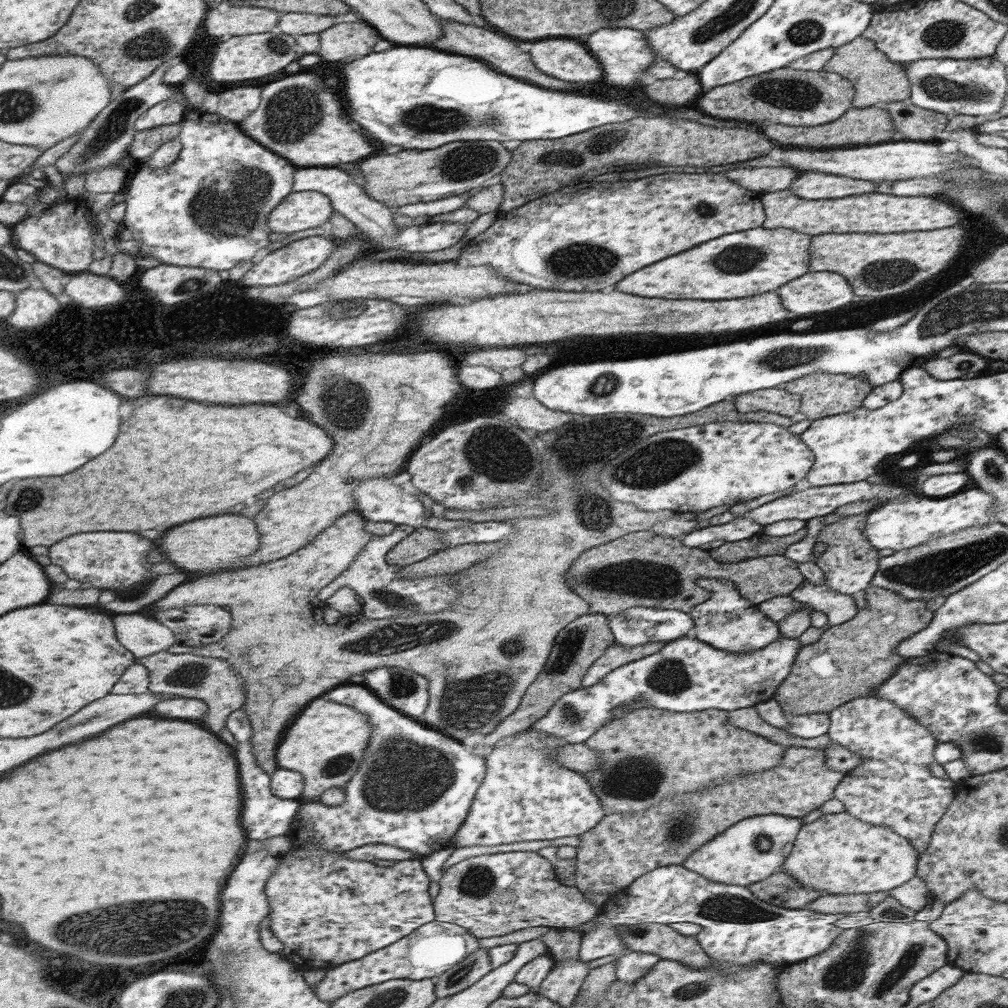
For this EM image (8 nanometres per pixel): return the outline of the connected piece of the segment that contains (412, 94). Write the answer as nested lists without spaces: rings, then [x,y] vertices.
[[[398,46],[398,48],[390,48],[386,52],[376,52],[376,54],[368,54],[360,60],[354,60],[354,62],[348,62],[348,68],[344,72],[344,78],[346,78],[346,104],[348,104],[348,116],[350,120],[358,122],[358,126],[362,126],[366,130],[366,136],[372,138],[374,142],[380,142],[384,146],[400,146],[400,148],[406,148],[406,150],[432,150],[438,149],[438,146],[448,145],[448,142],[460,141],[494,141],[494,142],[506,142],[511,140],[519,141],[531,141],[538,139],[560,139],[571,134],[578,134],[578,132],[585,132],[598,126],[604,126],[604,124],[610,124],[610,122],[624,122],[624,120],[630,120],[634,116],[638,116],[638,112],[634,108],[630,108],[628,104],[622,104],[622,102],[612,102],[612,100],[606,100],[602,96],[598,95],[598,98],[594,96],[580,96],[580,94],[572,94],[572,92],[554,92],[554,90],[544,90],[544,88],[538,88],[538,86],[530,86],[526,82],[520,82],[516,78],[510,78],[510,76],[504,76],[504,74],[498,74],[496,70],[488,68],[486,64],[482,62],[476,62],[476,60],[470,60],[466,56],[456,56],[456,54],[444,54],[444,52],[436,52],[436,50],[428,50],[428,48],[410,48],[410,46]]]

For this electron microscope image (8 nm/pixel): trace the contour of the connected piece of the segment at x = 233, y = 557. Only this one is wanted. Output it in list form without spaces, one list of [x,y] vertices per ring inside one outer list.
[[[226,513],[226,516],[202,518],[176,526],[158,544],[166,552],[168,560],[180,569],[187,572],[217,572],[222,569],[222,565],[230,565],[242,559],[246,561],[252,557],[262,545],[260,538],[262,534],[255,518]]]

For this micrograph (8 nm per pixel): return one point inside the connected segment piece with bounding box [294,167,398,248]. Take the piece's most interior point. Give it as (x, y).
(373, 218)

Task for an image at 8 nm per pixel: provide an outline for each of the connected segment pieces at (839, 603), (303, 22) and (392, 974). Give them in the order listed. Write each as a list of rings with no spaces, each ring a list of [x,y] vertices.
[[[804,580],[790,596],[798,602],[812,606],[816,611],[823,612],[828,617],[828,625],[831,626],[840,626],[851,621],[859,613],[853,595],[830,590],[826,584],[814,585]]]
[[[285,13],[282,16],[282,22],[274,29],[274,32],[295,37],[305,34],[321,34],[337,25],[336,17],[312,13]]]
[[[434,920],[427,925],[420,926],[414,933],[408,934],[394,945],[367,954],[363,959],[347,962],[329,969],[328,976],[320,986],[314,988],[318,996],[332,1003],[348,992],[363,989],[367,986],[377,985],[392,979],[412,979],[416,981],[437,978],[439,974],[446,973],[448,969],[462,962],[472,952],[482,949],[478,939],[466,927],[448,922]]]

